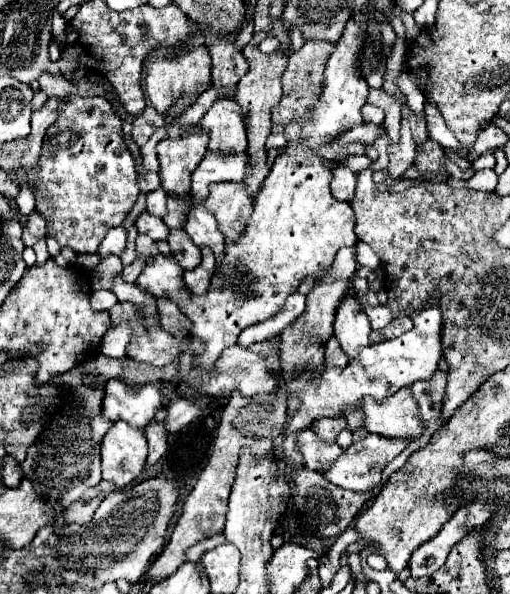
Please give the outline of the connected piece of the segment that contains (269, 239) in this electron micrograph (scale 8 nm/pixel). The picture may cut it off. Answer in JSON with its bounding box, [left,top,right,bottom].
[136,17,368,371]

